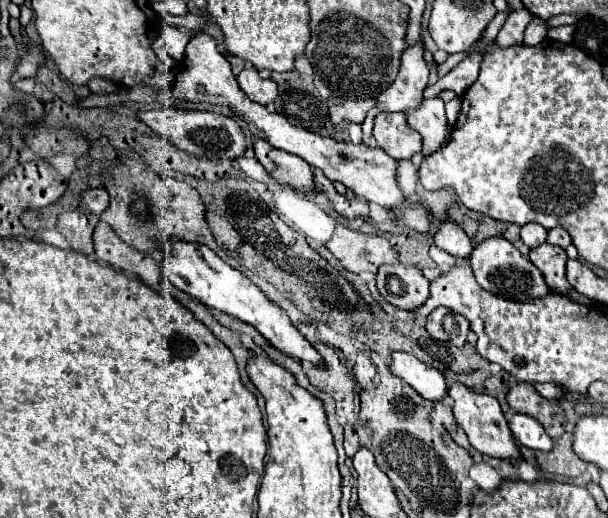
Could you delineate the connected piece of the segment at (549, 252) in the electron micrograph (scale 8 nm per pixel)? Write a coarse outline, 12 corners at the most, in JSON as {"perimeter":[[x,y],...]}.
{"perimeter":[[543,243],[529,259],[553,291],[571,291],[565,249]]}

